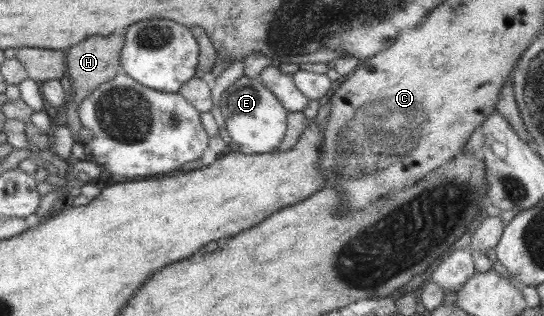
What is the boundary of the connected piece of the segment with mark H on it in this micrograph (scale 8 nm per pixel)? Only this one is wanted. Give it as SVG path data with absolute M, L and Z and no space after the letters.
M108 35L108 37L92 37L78 42L76 45L68 48L65 52L65 64L67 67L67 77L70 79L72 92L67 102L68 110L66 110L66 124L72 132L72 137L76 143L83 144L78 131L82 126L76 114L75 105L80 103L82 99L86 99L93 89L98 85L112 79L121 71L120 52L123 46L123 35Z

